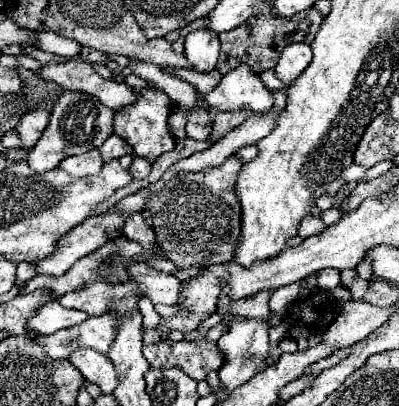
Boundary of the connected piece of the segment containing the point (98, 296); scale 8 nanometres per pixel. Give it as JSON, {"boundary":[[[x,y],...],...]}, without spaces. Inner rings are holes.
{"boundary":[[[97,282],[97,284],[87,284],[85,288],[81,288],[81,292],[69,292],[65,294],[59,304],[65,308],[75,308],[75,310],[83,310],[89,316],[101,316],[107,312],[109,302],[113,302],[115,298],[123,298],[127,294],[139,294],[139,286],[135,282],[129,284],[105,284],[105,282]]]}

